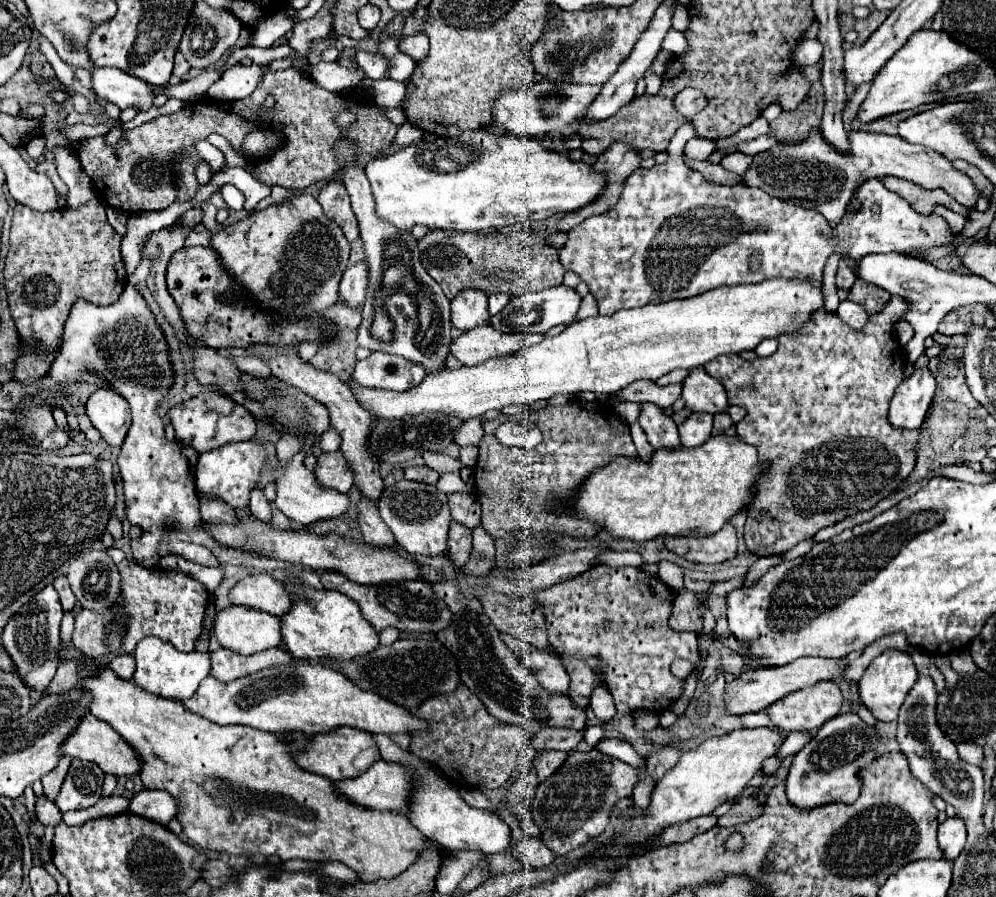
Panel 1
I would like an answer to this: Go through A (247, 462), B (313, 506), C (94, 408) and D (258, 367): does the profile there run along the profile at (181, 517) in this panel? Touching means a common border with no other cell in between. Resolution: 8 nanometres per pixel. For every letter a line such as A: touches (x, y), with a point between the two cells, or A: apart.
A: touches (194, 476)
B: apart
C: touches (129, 408)
D: apart

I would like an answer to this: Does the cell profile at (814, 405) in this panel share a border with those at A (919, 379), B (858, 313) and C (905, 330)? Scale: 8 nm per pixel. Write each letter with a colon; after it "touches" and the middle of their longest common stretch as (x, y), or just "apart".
A: touches (888, 410)
B: touches (849, 325)
C: touches (894, 336)

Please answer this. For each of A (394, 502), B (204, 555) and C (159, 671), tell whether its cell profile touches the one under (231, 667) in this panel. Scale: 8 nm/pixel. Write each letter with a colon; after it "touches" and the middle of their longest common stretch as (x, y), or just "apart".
A: apart
B: apart
C: touches (209, 663)

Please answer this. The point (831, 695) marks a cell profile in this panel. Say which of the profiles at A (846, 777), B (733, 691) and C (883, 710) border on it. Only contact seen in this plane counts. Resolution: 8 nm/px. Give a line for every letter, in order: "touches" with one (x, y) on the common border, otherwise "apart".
A: touches (825, 721)
B: touches (797, 691)
C: apart

